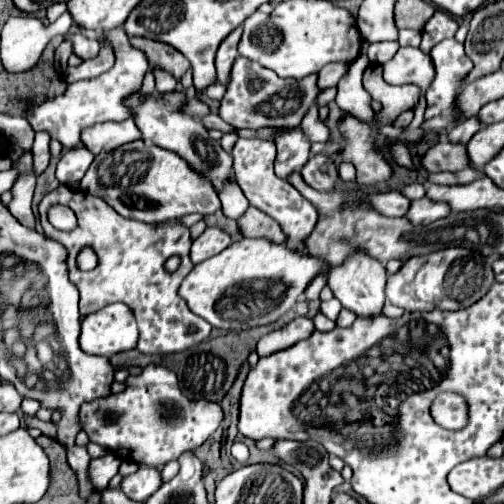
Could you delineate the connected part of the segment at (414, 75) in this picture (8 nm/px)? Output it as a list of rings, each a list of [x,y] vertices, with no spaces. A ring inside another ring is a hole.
[[[400,48],[382,70],[388,84],[418,84],[426,90],[434,80],[434,64],[420,48]]]

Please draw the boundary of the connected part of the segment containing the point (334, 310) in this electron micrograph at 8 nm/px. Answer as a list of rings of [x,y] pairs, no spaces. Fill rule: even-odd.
[[[332,298],[330,302],[322,302],[322,314],[326,316],[326,318],[330,318],[330,320],[334,320],[336,322],[336,318],[338,318],[338,314],[340,314],[340,310],[342,310],[342,304],[336,300],[336,298]]]

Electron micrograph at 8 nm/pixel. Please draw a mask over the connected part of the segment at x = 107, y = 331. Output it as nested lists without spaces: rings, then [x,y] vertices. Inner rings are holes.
[[[110,304],[82,322],[80,348],[94,356],[114,356],[136,348],[138,322],[126,304]]]

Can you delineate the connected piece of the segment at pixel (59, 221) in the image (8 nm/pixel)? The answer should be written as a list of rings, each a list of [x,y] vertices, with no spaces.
[[[62,206],[62,209],[52,209],[48,212],[49,222],[58,230],[70,230],[77,226],[77,218],[70,208]]]

